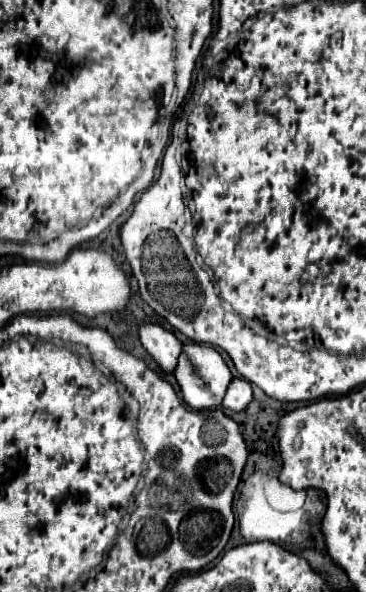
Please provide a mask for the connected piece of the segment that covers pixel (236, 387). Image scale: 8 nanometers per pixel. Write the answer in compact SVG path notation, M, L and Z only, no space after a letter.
M233 377L231 385L227 387L227 393L223 397L223 407L233 409L233 411L241 411L251 403L251 399L253 399L251 385L241 377Z

